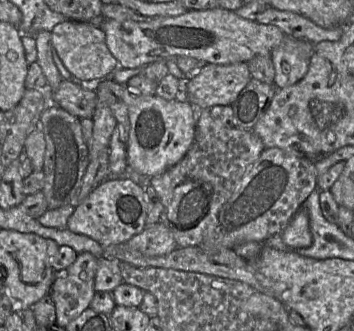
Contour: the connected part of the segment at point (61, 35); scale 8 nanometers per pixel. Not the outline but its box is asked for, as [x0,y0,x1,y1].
[51,21,118,84]

